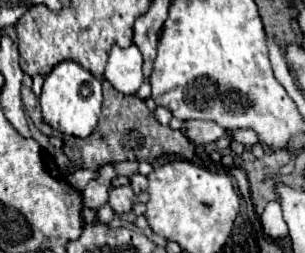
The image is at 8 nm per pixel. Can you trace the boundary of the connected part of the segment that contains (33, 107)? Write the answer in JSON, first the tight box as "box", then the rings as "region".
{"box":[22,76,52,136],"region":[[[26,76],[24,78],[24,84],[22,84],[22,94],[24,94],[24,104],[26,104],[26,110],[28,110],[28,114],[30,114],[30,118],[32,118],[32,122],[34,122],[34,126],[42,132],[42,134],[46,134],[46,136],[52,136],[52,128],[42,120],[42,110],[40,110],[40,100],[36,102],[36,96],[32,96],[32,80]]]}

